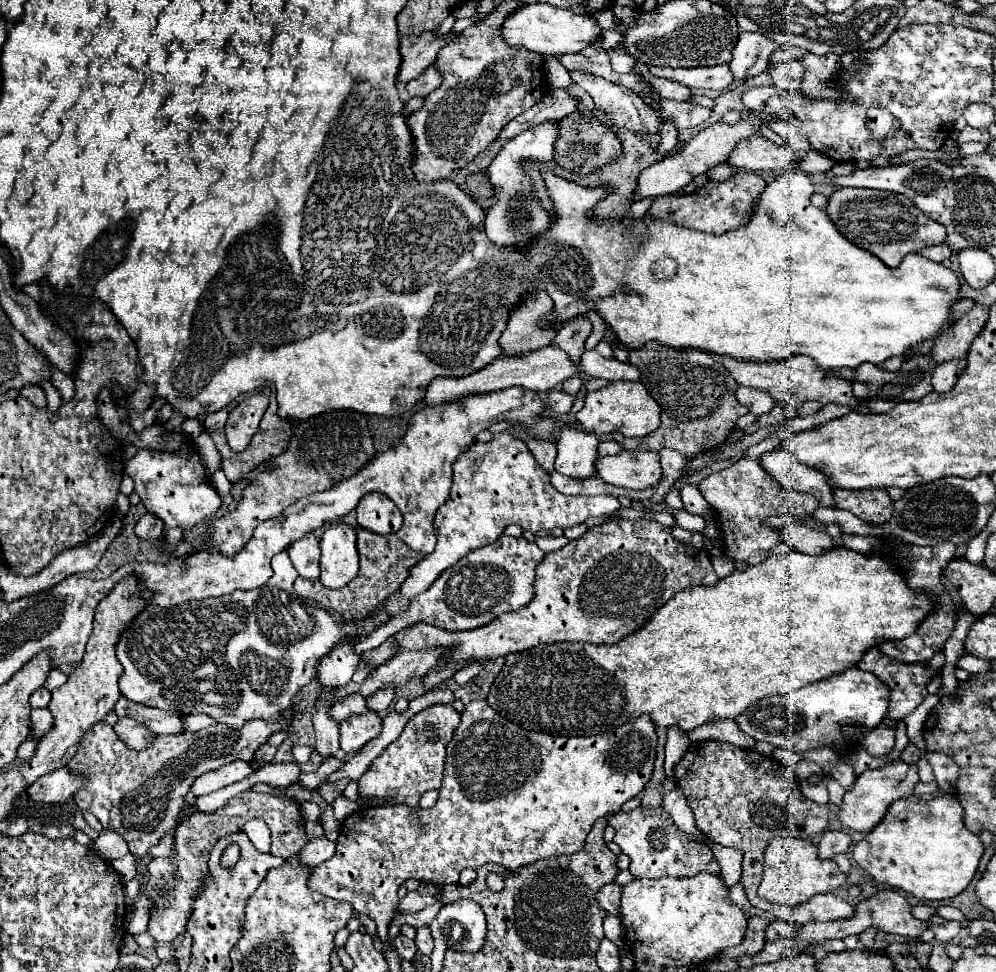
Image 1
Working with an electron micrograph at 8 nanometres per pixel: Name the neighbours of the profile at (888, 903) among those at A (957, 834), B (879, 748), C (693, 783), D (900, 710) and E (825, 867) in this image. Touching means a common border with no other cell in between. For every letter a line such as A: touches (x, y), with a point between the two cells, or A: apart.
A: touches (896, 889)
B: apart
C: touches (829, 920)
D: apart
E: apart

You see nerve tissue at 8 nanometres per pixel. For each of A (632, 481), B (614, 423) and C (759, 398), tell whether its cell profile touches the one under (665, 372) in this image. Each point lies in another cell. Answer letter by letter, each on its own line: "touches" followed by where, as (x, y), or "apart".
A: touches (640, 450)
B: touches (659, 416)
C: touches (738, 401)

